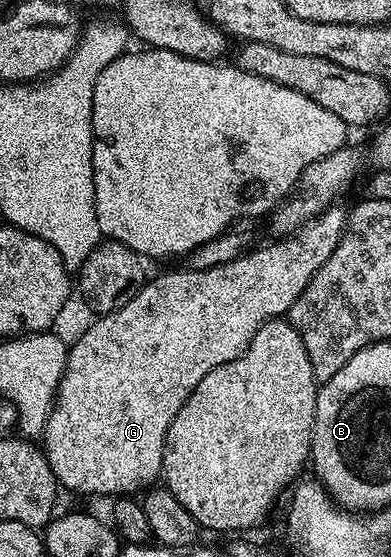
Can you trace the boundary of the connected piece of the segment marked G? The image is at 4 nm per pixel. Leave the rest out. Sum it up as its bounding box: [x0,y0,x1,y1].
[42,205,345,497]

